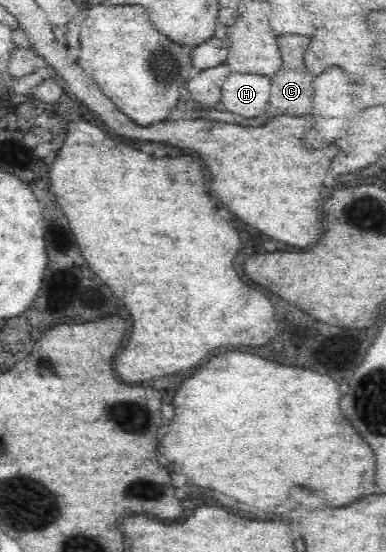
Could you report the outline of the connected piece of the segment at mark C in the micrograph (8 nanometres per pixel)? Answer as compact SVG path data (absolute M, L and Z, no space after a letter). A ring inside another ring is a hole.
M285 34L276 36L277 45L282 55L282 64L271 76L271 95L269 105L275 107L279 113L288 115L308 115L313 109L313 82L312 77L305 71L303 55L309 47L309 37Z

